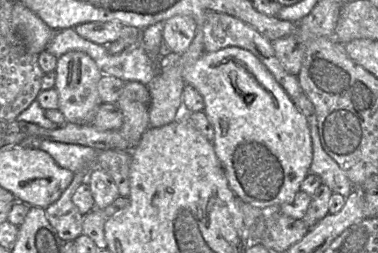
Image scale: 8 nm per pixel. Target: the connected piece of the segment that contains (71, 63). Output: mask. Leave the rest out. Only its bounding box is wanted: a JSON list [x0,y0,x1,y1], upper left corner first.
[54,51,104,125]

